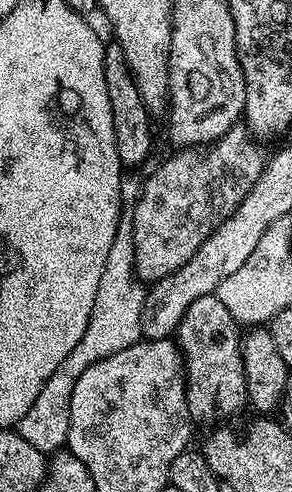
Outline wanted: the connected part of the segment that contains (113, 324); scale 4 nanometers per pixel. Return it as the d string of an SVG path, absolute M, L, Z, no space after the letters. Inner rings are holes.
M128 173L120 181L120 224L114 237L114 245L110 245L110 253L106 253L106 265L102 269L102 277L98 281L98 293L94 297L94 309L88 318L86 333L82 333L82 341L70 349L70 357L50 373L50 381L42 385L42 393L34 397L34 405L22 417L18 430L34 449L45 453L55 453L67 444L70 429L70 397L74 393L74 385L90 365L110 357L114 353L122 353L130 345L141 342L140 318L144 308L146 287L137 280L136 262L134 261L134 205L140 199L139 174Z

